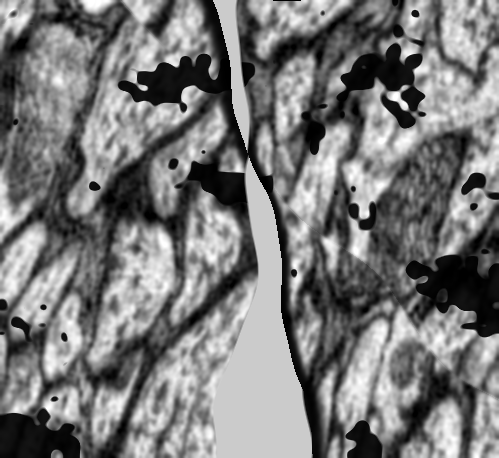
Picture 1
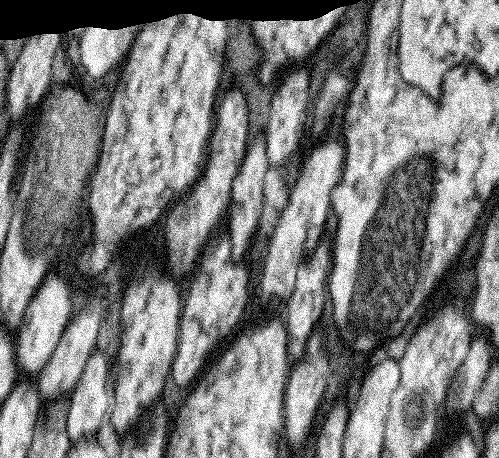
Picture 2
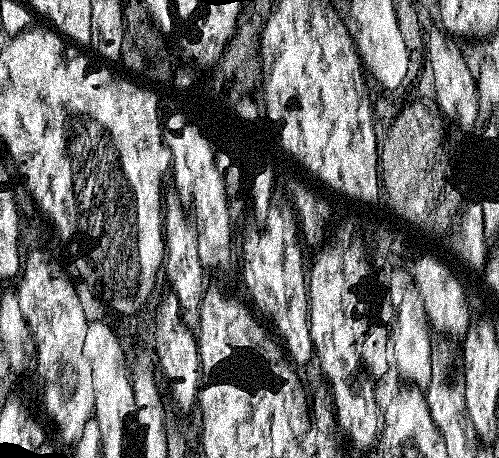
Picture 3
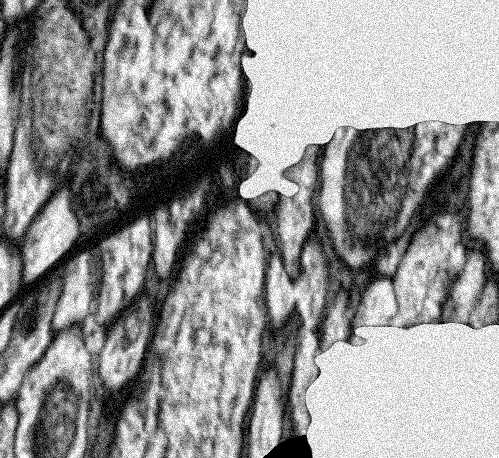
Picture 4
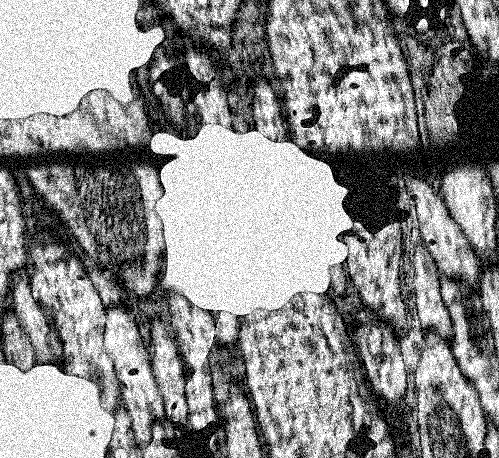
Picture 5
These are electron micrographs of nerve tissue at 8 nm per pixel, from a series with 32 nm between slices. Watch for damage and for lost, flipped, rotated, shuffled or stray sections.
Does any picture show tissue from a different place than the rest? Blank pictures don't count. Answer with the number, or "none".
none

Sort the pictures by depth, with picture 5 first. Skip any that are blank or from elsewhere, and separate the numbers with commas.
5, 4, 3, 2, 1

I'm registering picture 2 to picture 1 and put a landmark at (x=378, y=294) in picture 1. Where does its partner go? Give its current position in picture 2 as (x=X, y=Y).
(x=387, y=338)

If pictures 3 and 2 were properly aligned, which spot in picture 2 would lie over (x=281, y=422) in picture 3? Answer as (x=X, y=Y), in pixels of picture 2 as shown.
(x=197, y=445)

